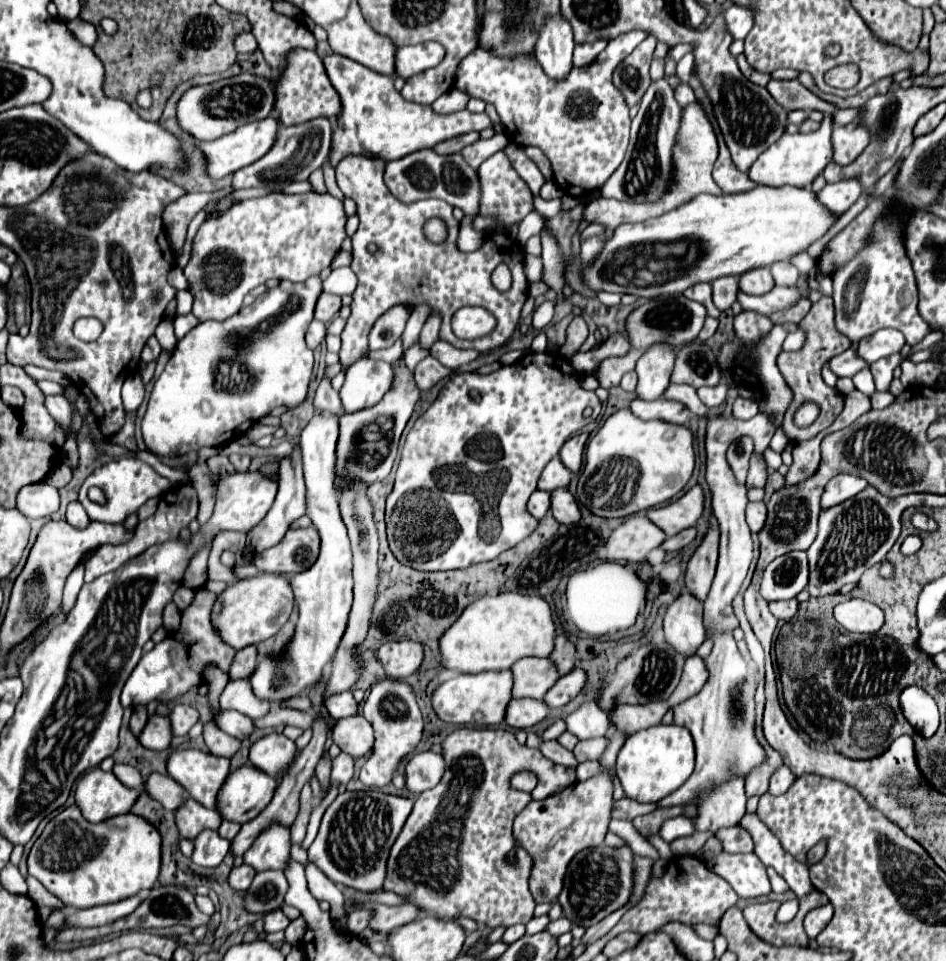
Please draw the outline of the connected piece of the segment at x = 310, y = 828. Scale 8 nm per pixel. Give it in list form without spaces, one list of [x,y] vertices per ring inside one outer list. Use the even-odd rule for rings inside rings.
[[[334,783],[331,784],[332,787],[327,796],[322,800],[322,802],[317,807],[313,809],[310,815],[310,820],[307,825],[307,834],[305,839],[301,843],[302,847],[306,850],[308,850],[308,848],[310,847],[318,833],[320,822],[325,810],[338,795],[338,785]]]

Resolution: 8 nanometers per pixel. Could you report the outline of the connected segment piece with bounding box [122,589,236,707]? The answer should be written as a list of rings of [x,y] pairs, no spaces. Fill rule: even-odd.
[[[198,589],[194,603],[182,613],[182,625],[178,631],[170,633],[162,643],[158,643],[152,651],[144,653],[132,675],[128,677],[124,689],[122,689],[122,707],[134,707],[134,705],[148,705],[154,699],[160,699],[162,703],[168,703],[176,699],[178,695],[186,693],[190,687],[194,687],[202,679],[204,665],[220,665],[224,671],[228,671],[228,665],[234,659],[234,649],[228,649],[224,641],[220,641],[218,633],[212,629],[210,623],[210,611],[212,601],[216,601],[216,595]]]

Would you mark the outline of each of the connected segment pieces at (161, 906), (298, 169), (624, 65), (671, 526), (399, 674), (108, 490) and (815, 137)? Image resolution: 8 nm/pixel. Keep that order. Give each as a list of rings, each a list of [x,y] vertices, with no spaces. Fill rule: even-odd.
[[[168,885],[168,887],[154,887],[150,891],[150,895],[142,901],[142,905],[130,913],[128,917],[122,917],[110,925],[102,925],[102,927],[66,927],[64,925],[66,917],[62,911],[54,911],[46,925],[48,927],[54,927],[54,929],[60,929],[60,935],[56,935],[56,941],[86,941],[86,939],[100,939],[104,935],[110,935],[110,933],[118,933],[118,931],[130,931],[130,929],[158,929],[158,927],[172,927],[172,925],[186,925],[186,927],[200,927],[200,925],[208,925],[210,923],[210,917],[200,913],[200,909],[196,907],[194,903],[194,895],[184,889],[184,887],[174,887],[174,885]]]
[[[316,117],[312,121],[306,121],[294,127],[280,127],[272,149],[264,157],[260,157],[260,161],[254,161],[252,165],[236,171],[232,185],[236,189],[248,189],[248,187],[260,187],[260,185],[282,189],[284,185],[306,181],[308,175],[320,169],[322,163],[326,161],[330,141],[332,141],[332,127],[326,117]]]
[[[648,36],[643,40],[614,71],[614,85],[624,95],[630,107],[638,105],[650,85],[650,61],[657,45],[657,40]]]
[[[694,485],[680,499],[672,501],[664,507],[646,511],[646,517],[656,527],[660,527],[666,533],[666,537],[672,537],[688,527],[694,527],[698,517],[702,515],[702,509],[704,509],[704,495],[702,495],[702,489],[698,485]]]
[[[388,641],[376,651],[376,659],[380,661],[386,677],[404,679],[420,667],[424,651],[416,641]]]
[[[122,457],[118,461],[112,461],[100,469],[96,469],[82,485],[78,501],[82,503],[82,507],[86,509],[86,513],[90,515],[92,521],[102,521],[102,523],[122,523],[124,517],[128,513],[134,513],[140,505],[144,505],[148,499],[152,497],[160,497],[168,491],[168,481],[164,477],[160,477],[146,461],[136,459],[136,457]],[[96,485],[100,489],[104,489],[108,503],[106,505],[96,505],[88,499],[88,489]]]
[[[826,117],[820,125],[818,131],[812,133],[784,133],[784,137],[780,137],[780,141],[776,141],[774,145],[770,145],[750,167],[748,177],[758,183],[758,185],[768,185],[768,187],[784,187],[784,185],[792,185],[792,187],[810,187],[812,181],[824,171],[824,167],[830,163],[832,159],[832,143],[830,143],[830,135],[832,135],[832,119]]]

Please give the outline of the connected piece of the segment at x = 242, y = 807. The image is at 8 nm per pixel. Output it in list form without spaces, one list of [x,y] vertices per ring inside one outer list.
[[[242,765],[234,769],[218,791],[218,813],[226,821],[248,823],[260,815],[272,801],[276,791],[276,779],[252,769],[252,765]]]

